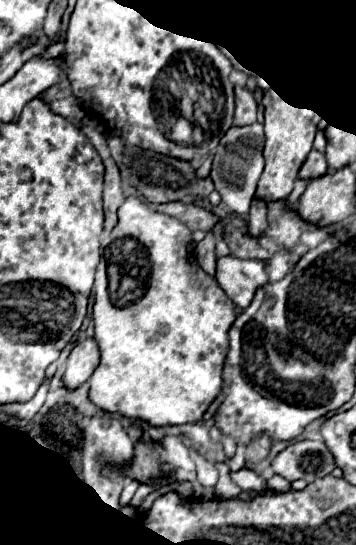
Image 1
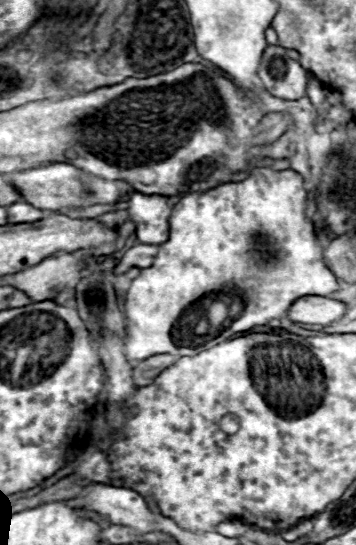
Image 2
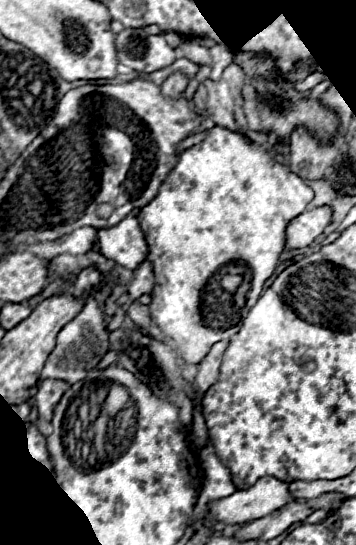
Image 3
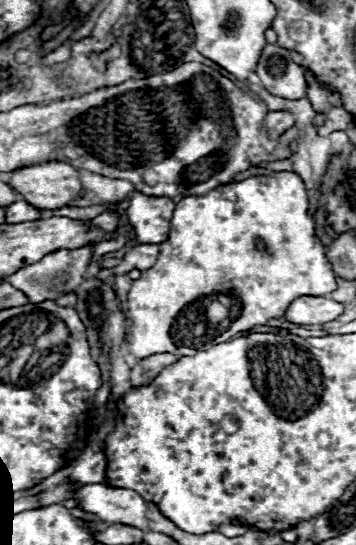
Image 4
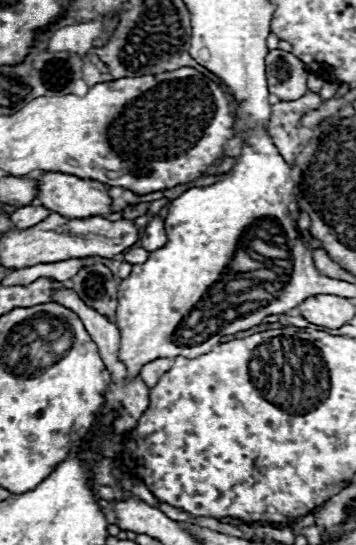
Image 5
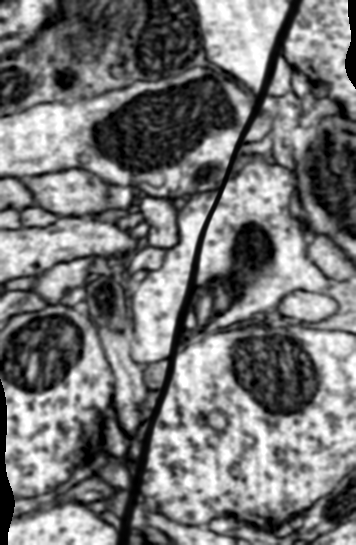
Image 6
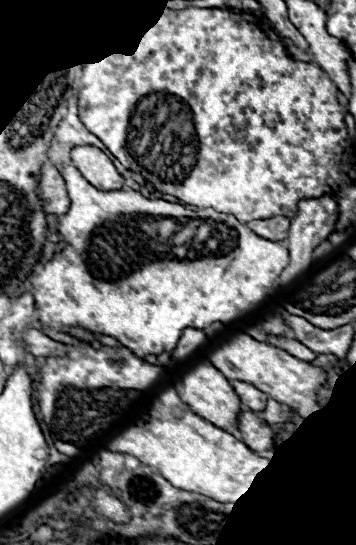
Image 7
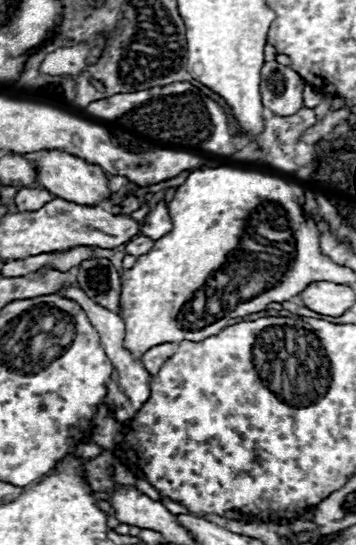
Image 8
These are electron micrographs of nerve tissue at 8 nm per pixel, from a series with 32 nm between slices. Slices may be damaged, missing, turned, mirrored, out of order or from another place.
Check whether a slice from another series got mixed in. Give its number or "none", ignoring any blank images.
none

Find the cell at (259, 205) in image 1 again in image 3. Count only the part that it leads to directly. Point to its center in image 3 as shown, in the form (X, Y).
(86, 281)

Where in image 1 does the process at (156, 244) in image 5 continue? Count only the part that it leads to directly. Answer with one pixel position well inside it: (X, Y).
(240, 279)

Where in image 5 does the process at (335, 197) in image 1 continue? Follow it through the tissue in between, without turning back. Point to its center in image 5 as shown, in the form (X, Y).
(67, 194)

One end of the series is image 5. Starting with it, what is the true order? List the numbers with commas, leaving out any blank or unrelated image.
5, 8, 7, 6, 2, 4, 3, 1

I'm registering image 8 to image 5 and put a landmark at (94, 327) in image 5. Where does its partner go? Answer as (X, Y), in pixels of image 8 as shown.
(97, 317)

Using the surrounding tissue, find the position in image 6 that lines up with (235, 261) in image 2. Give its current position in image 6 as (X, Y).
(224, 258)

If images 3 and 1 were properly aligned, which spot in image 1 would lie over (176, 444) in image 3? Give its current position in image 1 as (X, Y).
(109, 115)

